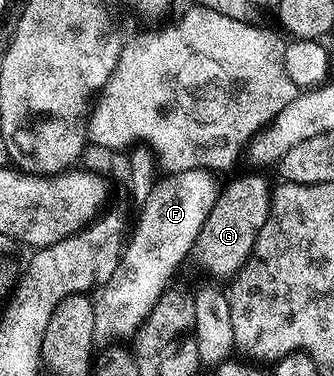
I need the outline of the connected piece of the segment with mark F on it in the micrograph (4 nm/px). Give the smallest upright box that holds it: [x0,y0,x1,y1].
[95,171,218,336]

